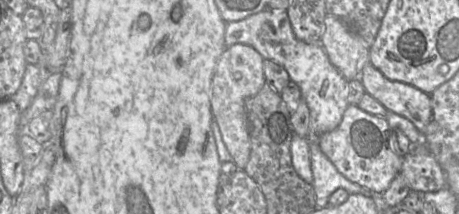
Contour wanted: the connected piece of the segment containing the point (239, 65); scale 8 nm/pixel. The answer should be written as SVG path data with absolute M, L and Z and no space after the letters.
M250 45L226 47L215 67L210 89L210 106L222 140L238 169L246 167L250 156L250 136L245 103L265 84L264 58Z

